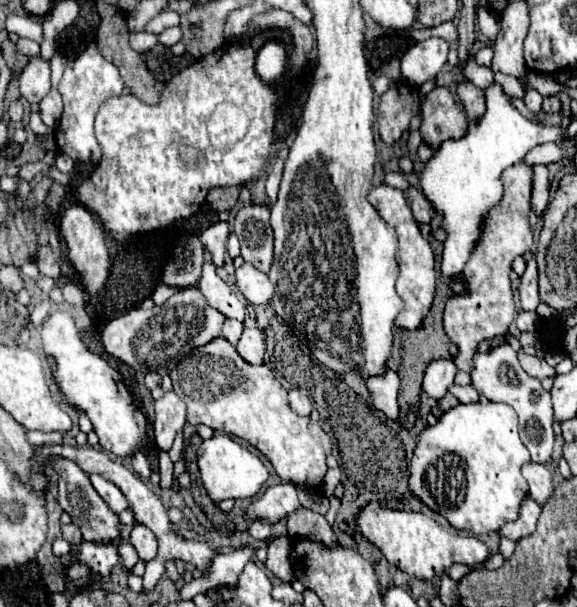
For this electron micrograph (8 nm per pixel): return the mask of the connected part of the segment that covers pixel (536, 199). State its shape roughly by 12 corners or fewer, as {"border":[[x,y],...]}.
{"border":[[534,167],[530,223],[536,225],[549,203],[549,171]]}

